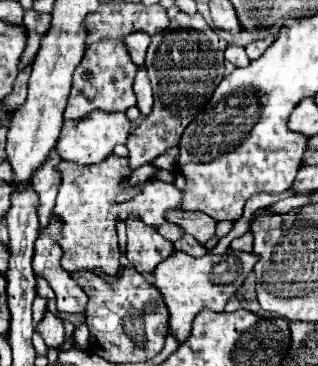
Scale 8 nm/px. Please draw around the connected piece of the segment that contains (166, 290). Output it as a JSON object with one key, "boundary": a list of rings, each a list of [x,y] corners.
{"boundary":[[[174,251],[152,271],[152,285],[160,291],[166,307],[168,307],[168,333],[182,345],[188,339],[190,325],[198,311],[212,309],[224,311],[224,305],[232,293],[242,285],[244,267],[238,263],[236,255],[204,255],[190,257],[186,253]]]}

